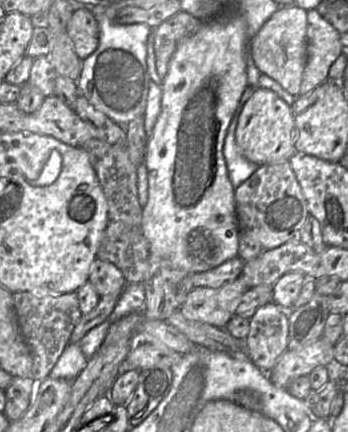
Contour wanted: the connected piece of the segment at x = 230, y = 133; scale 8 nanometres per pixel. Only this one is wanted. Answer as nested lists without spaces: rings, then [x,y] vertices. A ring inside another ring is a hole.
[[[249,86],[246,87],[243,95],[241,96],[237,109],[233,115],[233,118],[230,122],[226,134],[226,139],[224,141],[225,148],[223,148],[223,153],[225,153],[226,155],[224,156],[224,158],[227,166],[229,179],[234,189],[236,189],[244,181],[246,181],[260,167],[260,165],[249,161],[241,154],[235,140],[235,131],[239,115],[242,111],[244,104],[251,97],[254,91],[254,88],[251,88]]]

